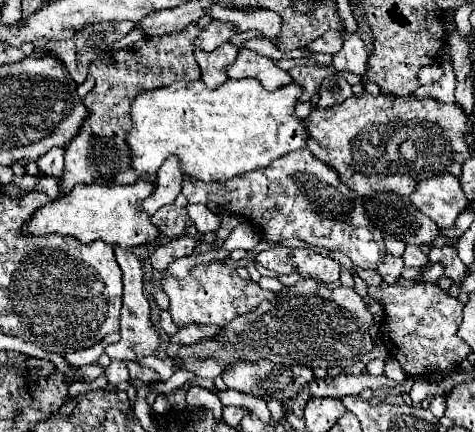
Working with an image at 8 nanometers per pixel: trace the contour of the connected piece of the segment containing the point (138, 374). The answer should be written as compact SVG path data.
M127 362L127 368L129 368L129 374L131 374L131 380L135 380L135 382L149 382L149 384L151 382L161 382L161 378L155 370L145 368L137 362Z

